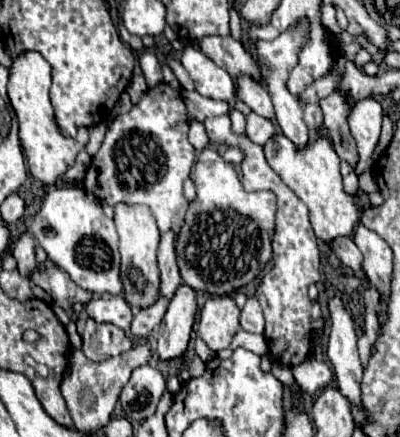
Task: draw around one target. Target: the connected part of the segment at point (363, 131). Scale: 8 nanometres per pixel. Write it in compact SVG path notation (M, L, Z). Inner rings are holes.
M365 98L361 102L357 102L357 106L353 106L353 110L349 112L349 126L351 126L351 134L357 142L357 150L359 150L359 164L355 168L357 174L367 172L371 166L371 154L375 150L375 142L379 140L381 134L381 118L383 116L383 108L377 100L373 98Z

